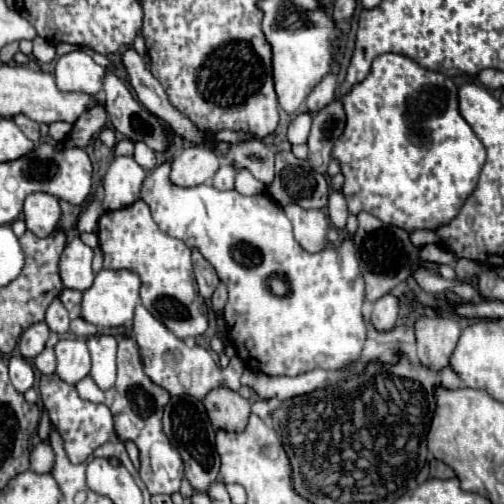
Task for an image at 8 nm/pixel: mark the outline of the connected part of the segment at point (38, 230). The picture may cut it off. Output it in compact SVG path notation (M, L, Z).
M31 193L23 205L27 229L37 237L47 237L59 225L59 199L49 193Z

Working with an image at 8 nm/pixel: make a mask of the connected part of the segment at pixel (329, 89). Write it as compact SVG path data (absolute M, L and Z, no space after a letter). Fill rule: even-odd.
M339 65L333 67L333 71L311 91L311 95L305 101L305 107L309 113L317 113L321 111L325 105L329 105L335 99L335 87L337 87L337 73L339 73Z

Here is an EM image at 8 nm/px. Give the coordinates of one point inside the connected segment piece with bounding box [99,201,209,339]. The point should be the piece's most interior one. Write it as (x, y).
(129, 238)

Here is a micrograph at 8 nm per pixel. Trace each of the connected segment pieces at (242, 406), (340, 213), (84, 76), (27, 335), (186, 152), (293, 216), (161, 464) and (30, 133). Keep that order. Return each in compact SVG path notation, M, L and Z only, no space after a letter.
M219 387L213 389L203 403L215 429L225 429L233 433L245 431L247 419L251 415L251 403L239 393Z
M331 193L329 195L329 205L327 205L327 213L329 213L329 221L335 229L345 229L347 223L347 203L343 199L341 193Z
M81 49L61 55L55 65L55 79L61 91L81 91L97 95L103 91L105 67L97 65L93 57Z
M33 323L29 329L23 331L19 339L19 351L23 357L37 357L45 349L47 339L49 339L49 327L41 323Z
M187 145L171 163L171 183L179 187L195 187L211 183L219 159L207 145Z
M289 203L283 209L293 225L295 239L305 251L309 253L321 251L321 247L327 245L325 235L329 229L329 221L323 211L305 211L303 207L297 207L295 203Z
M131 337L119 341L117 381L111 389L107 391L99 389L93 383L93 379L87 375L77 383L77 391L81 399L91 401L91 403L103 403L109 407L115 419L115 433L119 441L135 441L135 445L139 447L139 461L141 461L139 475L145 487L149 489L149 493L151 495L153 493L165 493L165 495L177 493L181 487L181 479L183 479L183 461L177 449L169 443L169 439L165 437L161 429L161 415L163 415L163 407L169 401L169 393L163 387L155 385L143 373L143 363L139 357L137 343Z
M15 115L13 121L19 125L19 129L21 129L33 143L39 141L39 125L37 125L37 123L33 123L31 119L27 119L25 115Z

